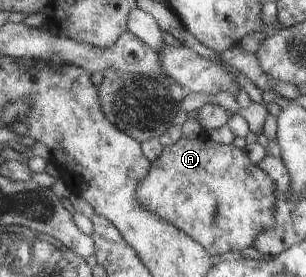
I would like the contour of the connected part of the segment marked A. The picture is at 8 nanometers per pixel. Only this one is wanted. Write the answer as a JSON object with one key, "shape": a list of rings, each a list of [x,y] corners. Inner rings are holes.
{"shape":[[[181,138],[176,143],[164,146],[160,156],[154,161],[153,167],[149,169],[149,175],[142,180],[141,185],[137,189],[138,198],[141,199],[142,205],[146,209],[150,209],[150,213],[156,213],[158,217],[162,217],[164,221],[170,221],[172,225],[176,225],[178,229],[185,230],[194,241],[201,242],[208,250],[210,255],[224,255],[228,251],[242,251],[245,247],[252,246],[254,235],[260,235],[262,231],[273,228],[277,224],[276,218],[276,190],[274,189],[273,178],[269,176],[259,165],[254,165],[248,155],[242,151],[242,148],[234,146],[234,144],[223,145],[213,140]]]}

